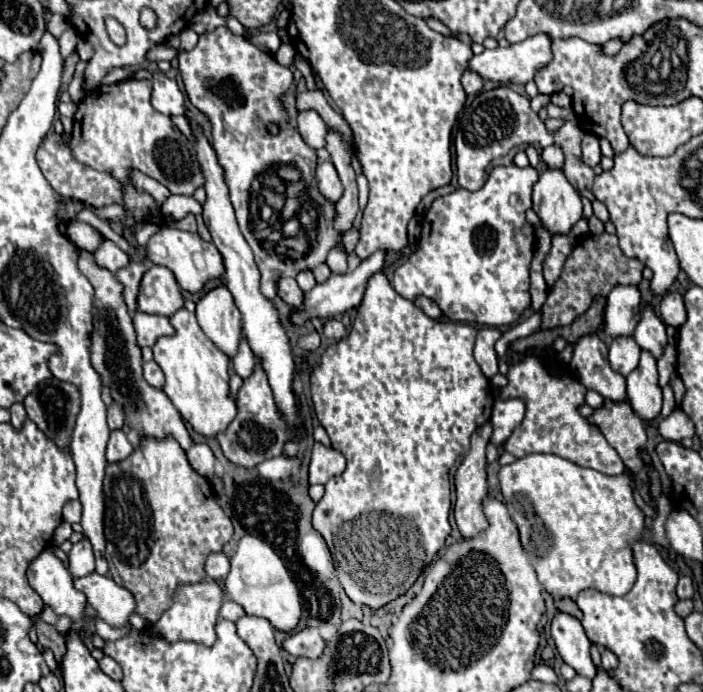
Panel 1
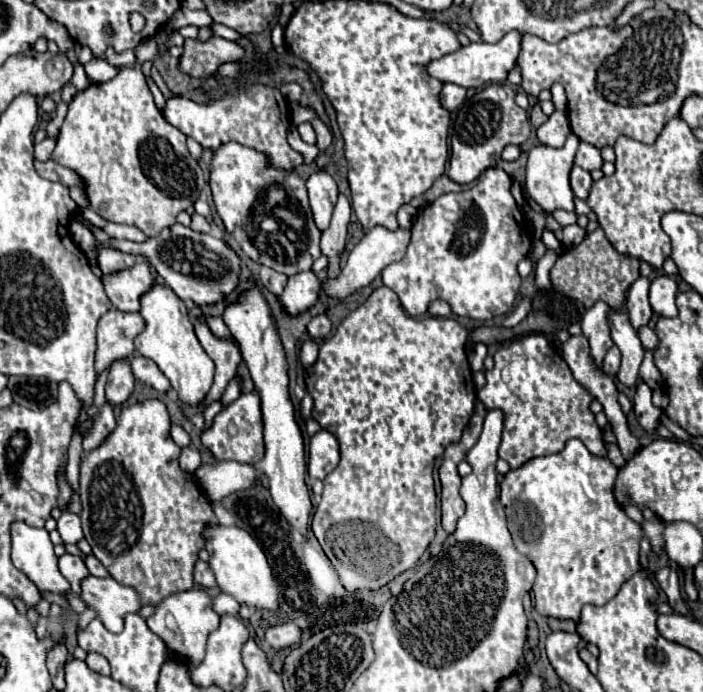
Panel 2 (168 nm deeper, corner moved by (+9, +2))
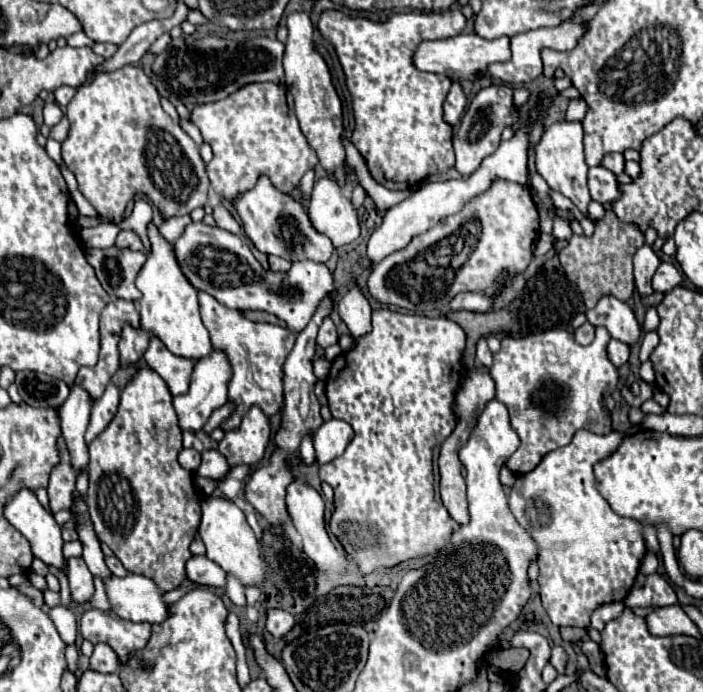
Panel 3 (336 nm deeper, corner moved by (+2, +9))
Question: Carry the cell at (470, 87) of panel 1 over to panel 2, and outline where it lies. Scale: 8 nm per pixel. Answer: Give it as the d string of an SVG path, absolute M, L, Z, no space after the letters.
M447 82L447 84L443 86L443 92L441 92L441 104L443 104L447 110L455 110L455 108L459 108L459 106L463 104L465 92L467 92L467 88Z

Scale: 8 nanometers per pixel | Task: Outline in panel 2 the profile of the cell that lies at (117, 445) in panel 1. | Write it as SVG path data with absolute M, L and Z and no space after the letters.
M105 402L99 410L99 416L95 416L95 420L93 420L91 432L87 434L87 438L83 438L83 450L91 452L91 450L99 448L105 442L105 438L115 430L115 426L117 426L117 422L113 416L113 408Z

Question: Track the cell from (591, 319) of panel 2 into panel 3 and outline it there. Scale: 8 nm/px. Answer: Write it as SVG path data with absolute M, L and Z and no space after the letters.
M560 327L534 335L518 338L505 335L502 338L502 349L494 355L496 363L492 363L489 371L496 383L496 399L508 407L510 425L520 437L520 447L506 461L506 467L510 471L518 475L530 473L546 453L568 445L574 433L580 429L592 431L596 435L608 435L612 431L610 413L604 405L604 397L616 389L618 371L606 357L606 341L610 341L610 333L606 333L606 329L602 327L596 327L596 339L586 347L576 343L571 331Z

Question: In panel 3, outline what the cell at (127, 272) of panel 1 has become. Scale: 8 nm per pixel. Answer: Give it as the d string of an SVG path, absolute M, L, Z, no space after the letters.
M120 231L116 237L116 247L120 249L134 249L134 251L144 251L144 245L140 241L140 237L134 231Z

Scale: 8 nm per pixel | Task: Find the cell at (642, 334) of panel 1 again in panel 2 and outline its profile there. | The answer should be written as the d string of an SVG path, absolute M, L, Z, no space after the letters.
M637 278L627 294L627 314L631 320L631 326L639 332L641 326L647 326L653 310L649 304L649 280L647 278Z

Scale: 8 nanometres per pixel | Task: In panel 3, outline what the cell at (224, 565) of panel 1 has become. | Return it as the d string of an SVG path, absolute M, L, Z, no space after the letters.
M204 555L190 557L186 563L186 577L198 585L206 587L224 587L226 585L226 573L220 565L214 565Z

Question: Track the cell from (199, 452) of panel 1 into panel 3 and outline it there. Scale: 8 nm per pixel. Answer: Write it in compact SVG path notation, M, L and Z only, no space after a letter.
M182 449L180 455L178 455L178 463L180 463L186 471L194 473L194 471L198 469L198 465L200 465L200 453L198 453L196 449Z

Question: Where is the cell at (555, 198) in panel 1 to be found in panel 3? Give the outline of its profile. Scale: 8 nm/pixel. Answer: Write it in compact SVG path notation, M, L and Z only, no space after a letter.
M558 121L546 127L540 143L536 145L536 171L544 177L550 189L568 197L584 215L588 213L590 193L586 185L588 165L584 161L584 145L582 145L584 129L580 121Z

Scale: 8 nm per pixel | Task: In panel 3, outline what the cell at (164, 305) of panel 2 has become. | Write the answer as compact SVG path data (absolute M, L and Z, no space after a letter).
M154 223L148 225L148 239L150 239L150 253L146 255L146 263L142 265L136 287L142 291L140 299L140 325L150 329L154 337L162 337L164 345L180 357L200 359L212 353L210 335L204 327L198 311L198 289L186 279L180 269L180 263L174 255L174 245L166 241Z

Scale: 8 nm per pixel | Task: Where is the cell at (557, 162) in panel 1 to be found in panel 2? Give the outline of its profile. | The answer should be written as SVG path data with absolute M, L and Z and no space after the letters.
M555 110L549 120L537 128L537 140L543 146L553 146L553 148L561 148L567 140L567 134L571 132L569 128L569 120L565 112Z

